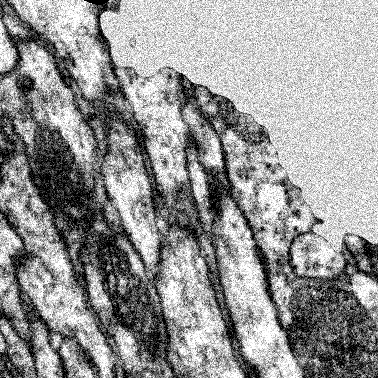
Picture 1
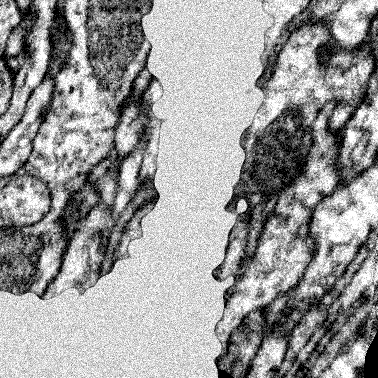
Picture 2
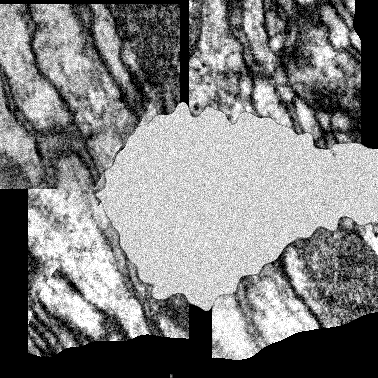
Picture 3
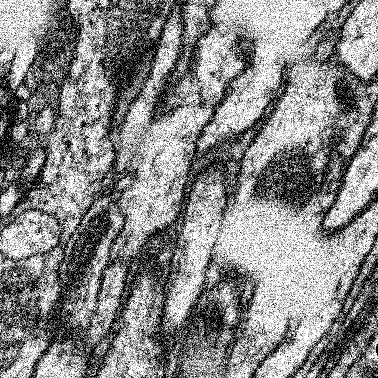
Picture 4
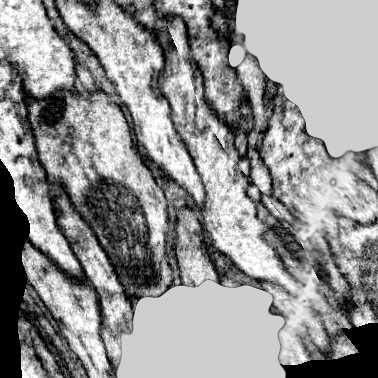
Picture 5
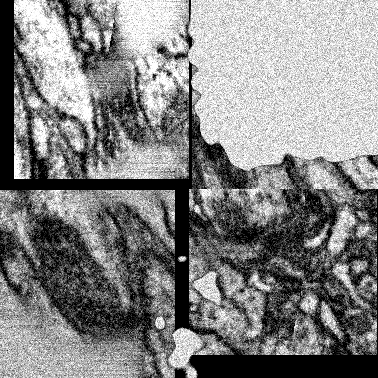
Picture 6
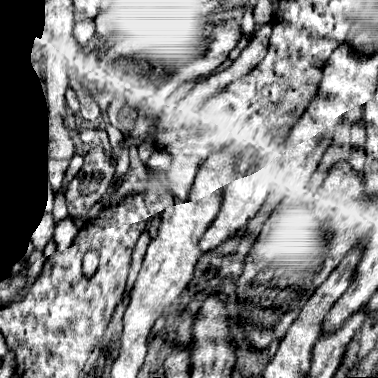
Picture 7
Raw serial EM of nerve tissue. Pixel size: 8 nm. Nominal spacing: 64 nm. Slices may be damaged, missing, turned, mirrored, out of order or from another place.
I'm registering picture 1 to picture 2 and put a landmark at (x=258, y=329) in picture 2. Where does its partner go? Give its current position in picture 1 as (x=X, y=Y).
(x=74, y=367)

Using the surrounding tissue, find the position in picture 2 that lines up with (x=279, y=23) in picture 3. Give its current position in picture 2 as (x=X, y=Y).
(x=11, y=44)

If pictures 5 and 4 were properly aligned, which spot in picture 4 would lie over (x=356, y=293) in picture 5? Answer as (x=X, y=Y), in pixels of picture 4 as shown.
(x=31, y=335)

